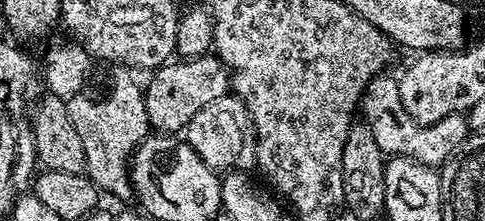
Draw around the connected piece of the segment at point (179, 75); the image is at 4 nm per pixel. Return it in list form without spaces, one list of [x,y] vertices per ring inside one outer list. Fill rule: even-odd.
[[[206,54],[197,59],[186,59],[184,62],[166,62],[150,75],[153,77],[149,84],[144,85],[145,105],[149,127],[154,133],[180,133],[187,128],[191,118],[199,110],[216,99],[230,95],[231,76],[221,76],[223,68],[217,68],[217,64],[213,64],[216,58],[216,55]]]

